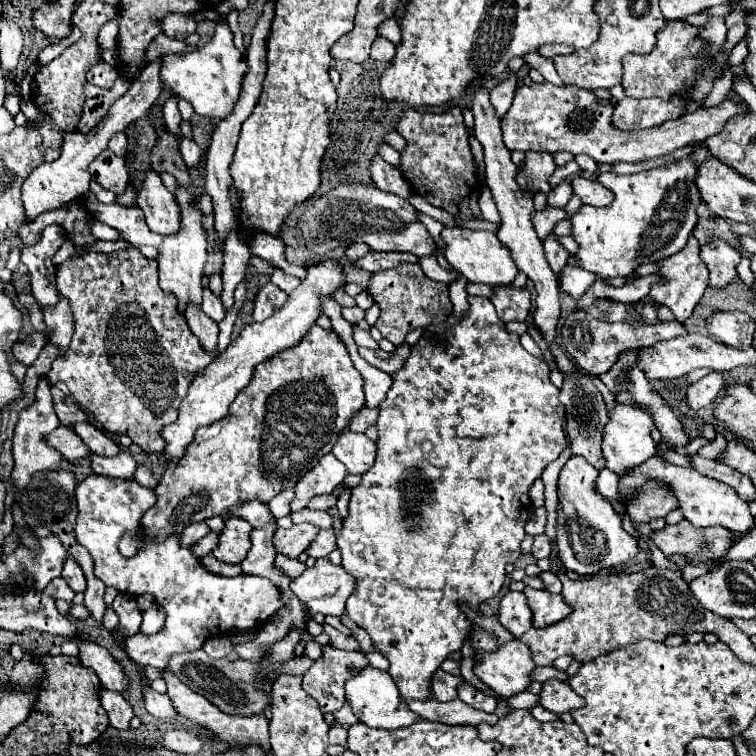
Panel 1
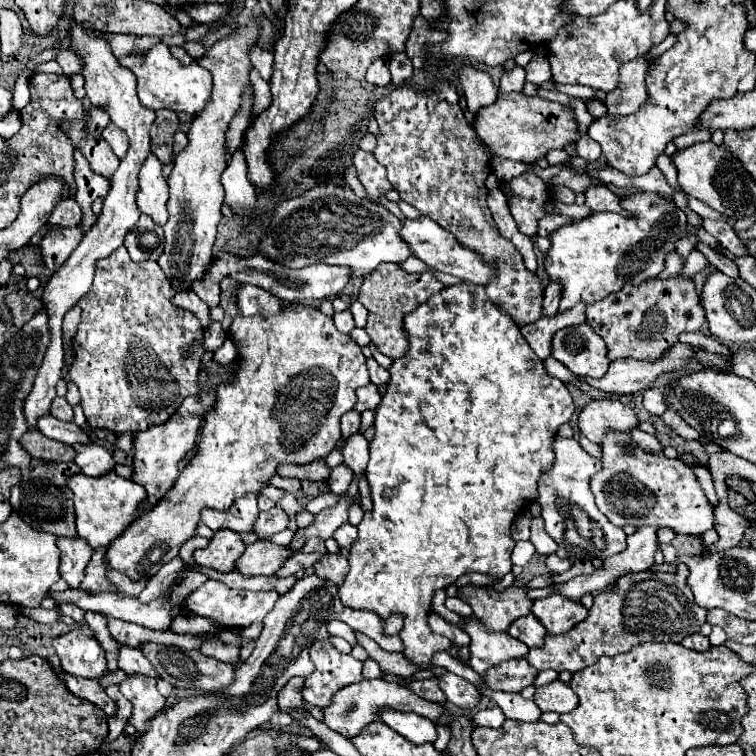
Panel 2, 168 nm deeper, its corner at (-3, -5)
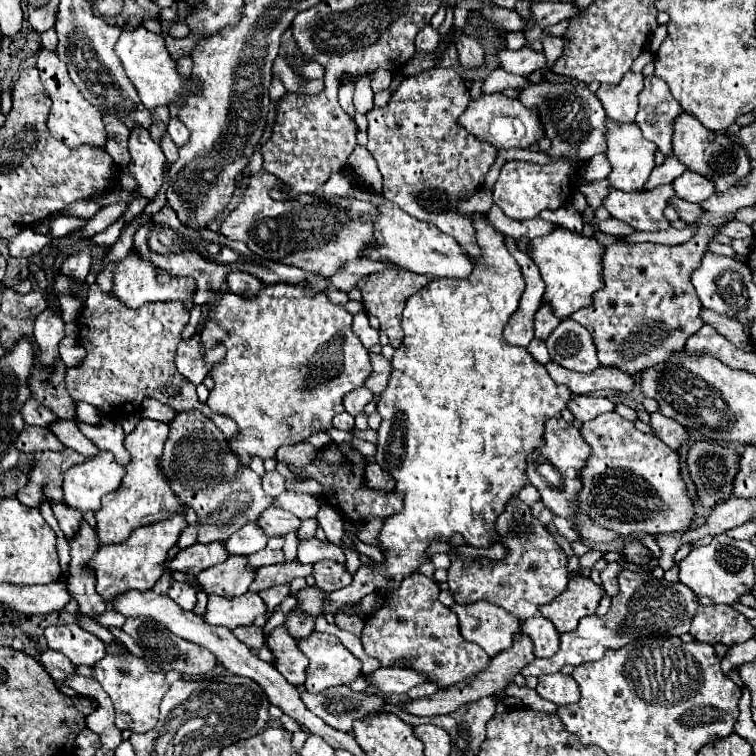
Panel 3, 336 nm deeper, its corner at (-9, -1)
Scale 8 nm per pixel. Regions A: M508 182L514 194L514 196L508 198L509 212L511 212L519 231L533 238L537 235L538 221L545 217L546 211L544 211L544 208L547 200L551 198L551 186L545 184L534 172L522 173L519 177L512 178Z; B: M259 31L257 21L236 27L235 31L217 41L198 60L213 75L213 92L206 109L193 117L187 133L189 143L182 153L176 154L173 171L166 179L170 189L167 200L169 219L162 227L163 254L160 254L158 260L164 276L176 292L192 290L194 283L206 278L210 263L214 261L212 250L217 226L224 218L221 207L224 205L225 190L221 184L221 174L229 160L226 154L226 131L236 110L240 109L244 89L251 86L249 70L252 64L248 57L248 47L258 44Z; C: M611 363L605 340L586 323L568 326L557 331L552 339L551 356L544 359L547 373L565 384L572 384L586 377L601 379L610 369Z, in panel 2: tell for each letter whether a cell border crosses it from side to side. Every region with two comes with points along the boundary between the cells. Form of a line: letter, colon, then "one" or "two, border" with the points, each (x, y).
A: one
B: one
C: two, border (551, 356), (565, 366), (579, 378)

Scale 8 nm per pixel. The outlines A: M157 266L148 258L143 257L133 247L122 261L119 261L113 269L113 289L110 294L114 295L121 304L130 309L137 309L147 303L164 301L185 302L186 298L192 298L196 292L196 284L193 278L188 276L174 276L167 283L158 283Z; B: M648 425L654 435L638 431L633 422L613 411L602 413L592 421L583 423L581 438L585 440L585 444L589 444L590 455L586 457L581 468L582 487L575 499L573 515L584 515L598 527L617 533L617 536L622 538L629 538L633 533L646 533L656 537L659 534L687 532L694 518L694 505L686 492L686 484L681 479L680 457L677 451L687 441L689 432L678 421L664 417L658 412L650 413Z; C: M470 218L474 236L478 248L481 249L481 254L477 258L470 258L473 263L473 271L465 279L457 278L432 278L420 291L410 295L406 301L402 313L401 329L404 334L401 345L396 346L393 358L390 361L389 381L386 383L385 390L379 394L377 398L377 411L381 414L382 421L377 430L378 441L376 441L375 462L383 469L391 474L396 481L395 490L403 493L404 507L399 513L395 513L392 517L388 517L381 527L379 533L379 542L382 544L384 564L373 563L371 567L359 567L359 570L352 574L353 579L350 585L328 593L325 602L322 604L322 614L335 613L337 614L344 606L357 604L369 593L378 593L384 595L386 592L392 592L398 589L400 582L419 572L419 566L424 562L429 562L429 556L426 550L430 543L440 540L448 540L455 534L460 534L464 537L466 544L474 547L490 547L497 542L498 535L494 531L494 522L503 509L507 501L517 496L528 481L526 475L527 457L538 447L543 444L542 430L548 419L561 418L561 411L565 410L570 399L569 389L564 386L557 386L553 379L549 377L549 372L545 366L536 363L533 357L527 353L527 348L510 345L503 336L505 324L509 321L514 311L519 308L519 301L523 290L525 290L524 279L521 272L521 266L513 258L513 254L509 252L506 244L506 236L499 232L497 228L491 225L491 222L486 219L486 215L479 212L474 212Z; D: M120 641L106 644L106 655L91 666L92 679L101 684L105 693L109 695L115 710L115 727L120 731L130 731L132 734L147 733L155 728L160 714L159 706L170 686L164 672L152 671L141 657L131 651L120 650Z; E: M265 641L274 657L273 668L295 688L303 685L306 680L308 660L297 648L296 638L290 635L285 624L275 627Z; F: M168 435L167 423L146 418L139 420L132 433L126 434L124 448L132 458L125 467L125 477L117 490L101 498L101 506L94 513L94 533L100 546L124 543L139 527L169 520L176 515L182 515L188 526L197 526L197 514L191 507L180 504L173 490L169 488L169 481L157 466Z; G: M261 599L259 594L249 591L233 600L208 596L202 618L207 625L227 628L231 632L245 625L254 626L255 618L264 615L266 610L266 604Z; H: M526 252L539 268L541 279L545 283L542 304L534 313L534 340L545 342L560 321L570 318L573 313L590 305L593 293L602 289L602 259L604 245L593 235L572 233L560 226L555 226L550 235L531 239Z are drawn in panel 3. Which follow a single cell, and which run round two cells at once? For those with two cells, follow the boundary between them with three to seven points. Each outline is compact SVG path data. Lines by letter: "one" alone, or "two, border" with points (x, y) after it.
A: one
B: two, border (653, 436), (662, 440), (676, 452)
C: one
D: one
E: one
F: one
G: one
H: two, border (542, 304), (545, 303), (549, 307), (549, 311), (560, 320)

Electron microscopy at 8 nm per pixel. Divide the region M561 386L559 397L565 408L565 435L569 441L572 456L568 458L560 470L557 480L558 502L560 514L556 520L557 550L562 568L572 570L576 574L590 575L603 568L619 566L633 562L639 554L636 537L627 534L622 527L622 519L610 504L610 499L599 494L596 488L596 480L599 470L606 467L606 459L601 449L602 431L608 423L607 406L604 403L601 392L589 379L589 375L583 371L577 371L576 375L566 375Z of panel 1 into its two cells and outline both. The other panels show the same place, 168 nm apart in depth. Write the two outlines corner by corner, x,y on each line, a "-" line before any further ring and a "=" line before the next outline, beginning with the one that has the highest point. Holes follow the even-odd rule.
583,371
576,375
566,375
559,397
565,408
565,435
573,455
583,456
590,464
601,471
606,467
606,459
601,449
602,431
608,423
607,406
601,392
=
572,455
562,466
557,480
560,505
560,514
556,520
558,555
565,571
572,570
580,575
631,563
639,554
636,537
624,531
622,519
612,508
610,499
597,491
598,475
597,467
583,456

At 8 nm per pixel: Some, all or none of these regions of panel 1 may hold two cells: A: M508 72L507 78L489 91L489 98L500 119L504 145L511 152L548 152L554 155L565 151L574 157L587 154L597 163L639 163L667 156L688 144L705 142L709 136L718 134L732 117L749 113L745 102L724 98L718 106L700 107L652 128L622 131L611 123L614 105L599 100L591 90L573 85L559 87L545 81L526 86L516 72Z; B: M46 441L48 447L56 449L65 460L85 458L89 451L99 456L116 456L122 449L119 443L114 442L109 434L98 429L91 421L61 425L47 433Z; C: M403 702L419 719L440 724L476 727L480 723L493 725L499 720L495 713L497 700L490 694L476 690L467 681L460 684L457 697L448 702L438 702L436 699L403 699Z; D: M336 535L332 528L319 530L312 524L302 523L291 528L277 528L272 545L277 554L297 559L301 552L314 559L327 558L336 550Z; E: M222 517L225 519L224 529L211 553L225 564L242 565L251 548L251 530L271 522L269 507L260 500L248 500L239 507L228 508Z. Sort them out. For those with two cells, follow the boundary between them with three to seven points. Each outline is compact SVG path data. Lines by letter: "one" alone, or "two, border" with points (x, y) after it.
A: two, border (518, 77), (517, 86), (509, 108), (500, 119)
B: two, border (67, 426), (79, 438), (89, 450)
C: two, border (457, 697), (471, 707), (494, 713)
D: two, border (319, 530), (311, 541), (303, 551)
E: two, border (225, 519), (228, 516), (241, 517), (253, 527)

